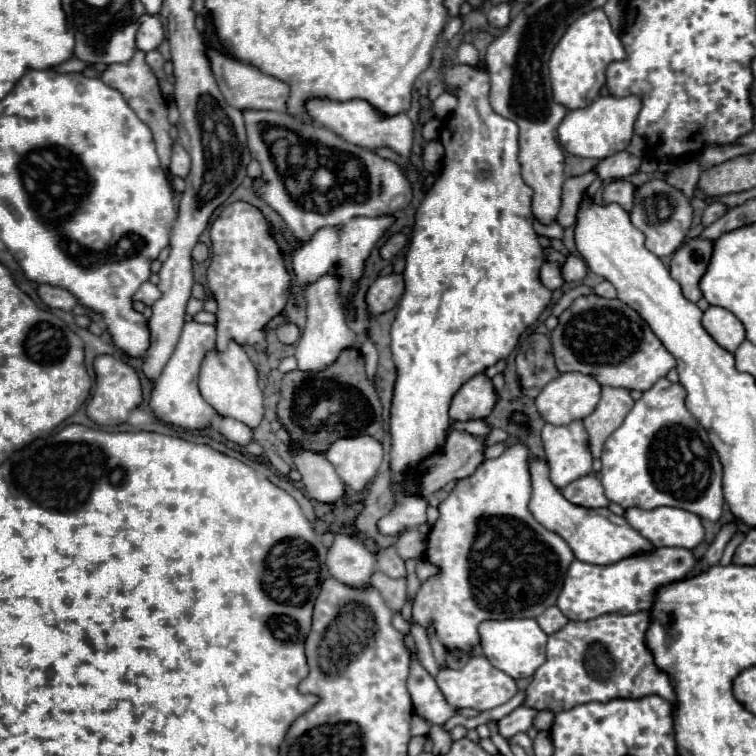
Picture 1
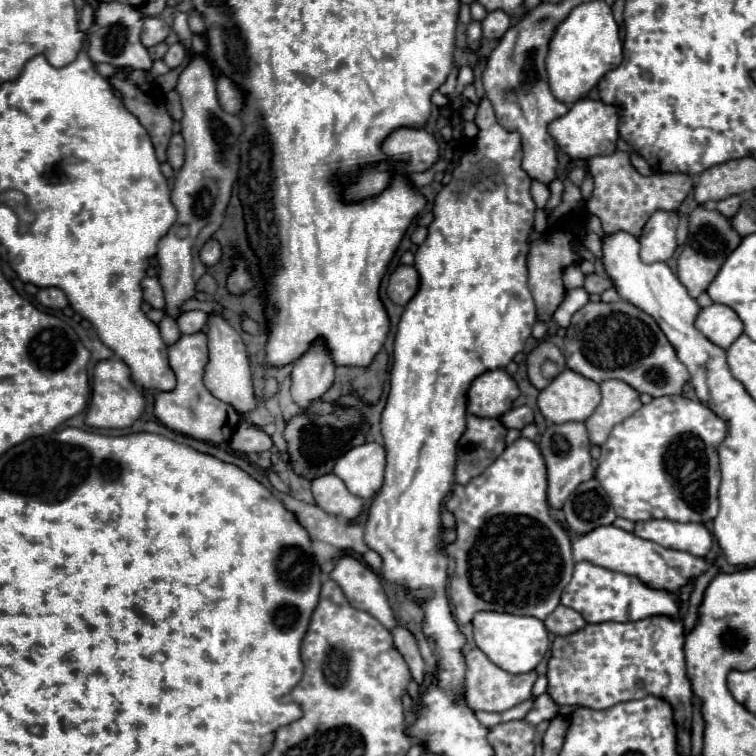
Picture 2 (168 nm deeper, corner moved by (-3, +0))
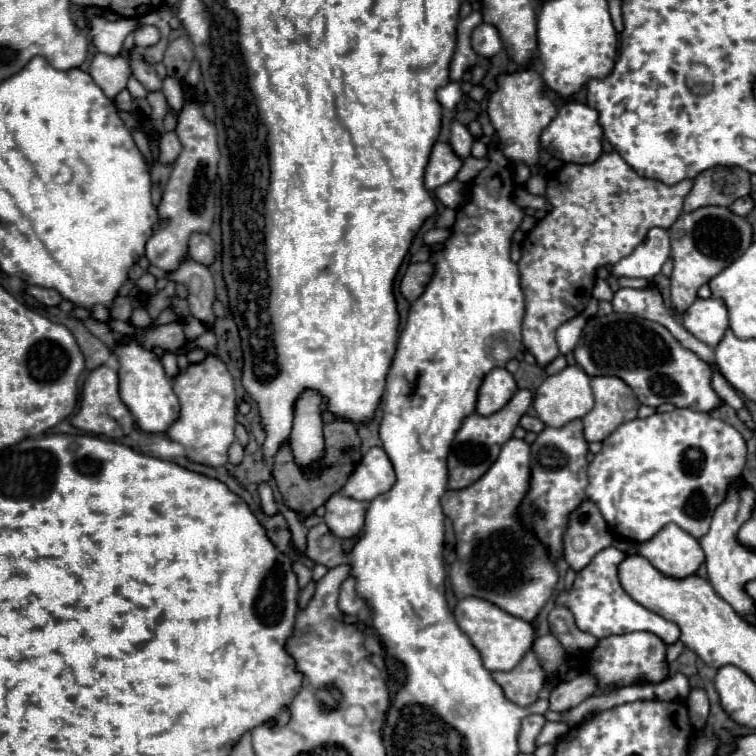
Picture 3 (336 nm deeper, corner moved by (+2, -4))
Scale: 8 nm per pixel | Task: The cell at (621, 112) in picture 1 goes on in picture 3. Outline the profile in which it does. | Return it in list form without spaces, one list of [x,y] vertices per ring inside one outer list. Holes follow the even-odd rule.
[[[567,102],[559,108],[559,114],[555,116],[555,120],[541,132],[541,144],[543,148],[563,160],[563,162],[575,162],[575,164],[591,164],[595,162],[601,152],[603,152],[603,128],[597,122],[597,112],[593,108],[589,108],[587,104],[579,104],[579,102]]]

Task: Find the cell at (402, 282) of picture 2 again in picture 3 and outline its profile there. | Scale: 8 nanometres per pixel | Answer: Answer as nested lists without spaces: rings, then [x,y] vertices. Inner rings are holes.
[[[421,262],[415,266],[409,264],[409,268],[407,268],[407,272],[399,284],[399,290],[407,298],[407,302],[413,302],[413,288],[415,288],[415,298],[419,298],[423,294],[431,274],[433,274],[433,268],[429,262]]]

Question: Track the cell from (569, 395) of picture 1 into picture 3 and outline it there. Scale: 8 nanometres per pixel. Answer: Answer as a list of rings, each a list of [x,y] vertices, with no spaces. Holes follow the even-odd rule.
[[[567,366],[563,372],[547,376],[545,382],[537,388],[533,398],[533,408],[537,416],[545,422],[545,426],[565,426],[571,420],[583,418],[593,408],[593,392],[591,392],[591,378],[579,366]]]

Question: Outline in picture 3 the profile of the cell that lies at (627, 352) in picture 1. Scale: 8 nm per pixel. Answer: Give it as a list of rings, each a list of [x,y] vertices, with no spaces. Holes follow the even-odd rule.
[[[615,312],[601,318],[593,316],[583,328],[573,356],[587,376],[617,376],[635,392],[641,404],[653,408],[673,402],[675,406],[709,412],[721,402],[709,384],[711,368],[677,340],[673,342],[673,336],[665,326],[651,320]]]

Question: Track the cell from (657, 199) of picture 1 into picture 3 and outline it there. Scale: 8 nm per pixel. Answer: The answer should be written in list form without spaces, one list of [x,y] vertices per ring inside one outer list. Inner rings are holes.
[[[651,228],[641,246],[637,246],[627,258],[613,266],[613,276],[645,278],[651,280],[659,274],[663,262],[669,258],[669,234],[665,228]]]

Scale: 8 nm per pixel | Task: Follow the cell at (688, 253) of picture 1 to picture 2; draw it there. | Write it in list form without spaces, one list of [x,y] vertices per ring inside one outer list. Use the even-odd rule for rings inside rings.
[[[698,206],[690,212],[690,216],[688,216],[688,240],[678,256],[676,276],[686,286],[688,294],[692,298],[698,298],[698,294],[708,288],[708,284],[714,280],[714,276],[722,268],[728,254],[738,248],[740,240],[742,240],[742,236],[732,228],[730,218],[716,212],[716,208]]]

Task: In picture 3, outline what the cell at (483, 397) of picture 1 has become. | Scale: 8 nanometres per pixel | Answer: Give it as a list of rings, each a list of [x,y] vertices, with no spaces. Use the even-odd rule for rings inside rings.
[[[493,368],[481,388],[479,388],[479,398],[477,398],[477,414],[481,416],[491,416],[497,410],[501,410],[511,396],[515,394],[517,384],[513,380],[513,376],[505,370],[505,368]]]

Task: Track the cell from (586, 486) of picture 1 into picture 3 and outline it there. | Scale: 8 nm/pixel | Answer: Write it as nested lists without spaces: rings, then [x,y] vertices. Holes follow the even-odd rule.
[[[585,498],[577,510],[569,514],[563,536],[563,556],[573,570],[583,570],[591,558],[611,546],[613,536],[599,512],[597,504]]]

